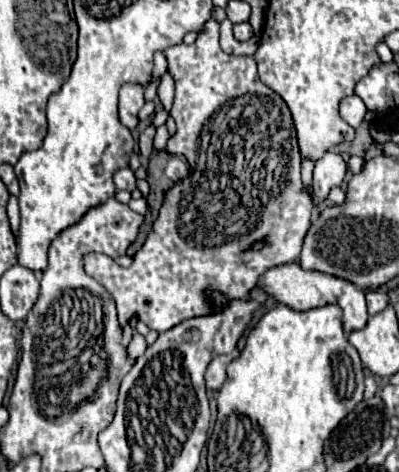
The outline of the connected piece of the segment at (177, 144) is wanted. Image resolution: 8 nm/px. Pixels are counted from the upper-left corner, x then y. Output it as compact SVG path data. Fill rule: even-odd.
M210 18L192 46L176 44L162 50L168 60L168 74L176 82L176 96L170 110L170 116L176 122L176 132L170 136L166 152L184 154L192 168L190 174L166 192L160 216L154 222L146 244L136 252L132 266L120 268L104 254L92 252L84 256L86 272L116 300L120 328L136 316L142 322L150 322L150 330L166 332L186 318L204 316L206 312L212 312L204 298L204 290L208 288L226 292L230 298L246 296L266 270L288 264L300 256L302 240L310 226L314 204L310 194L302 190L302 158L298 144L292 144L294 122L290 110L274 90L258 80L256 60L252 56L222 52L218 44L218 28L220 24ZM262 238L268 240L268 244L258 252L250 250L250 244Z

